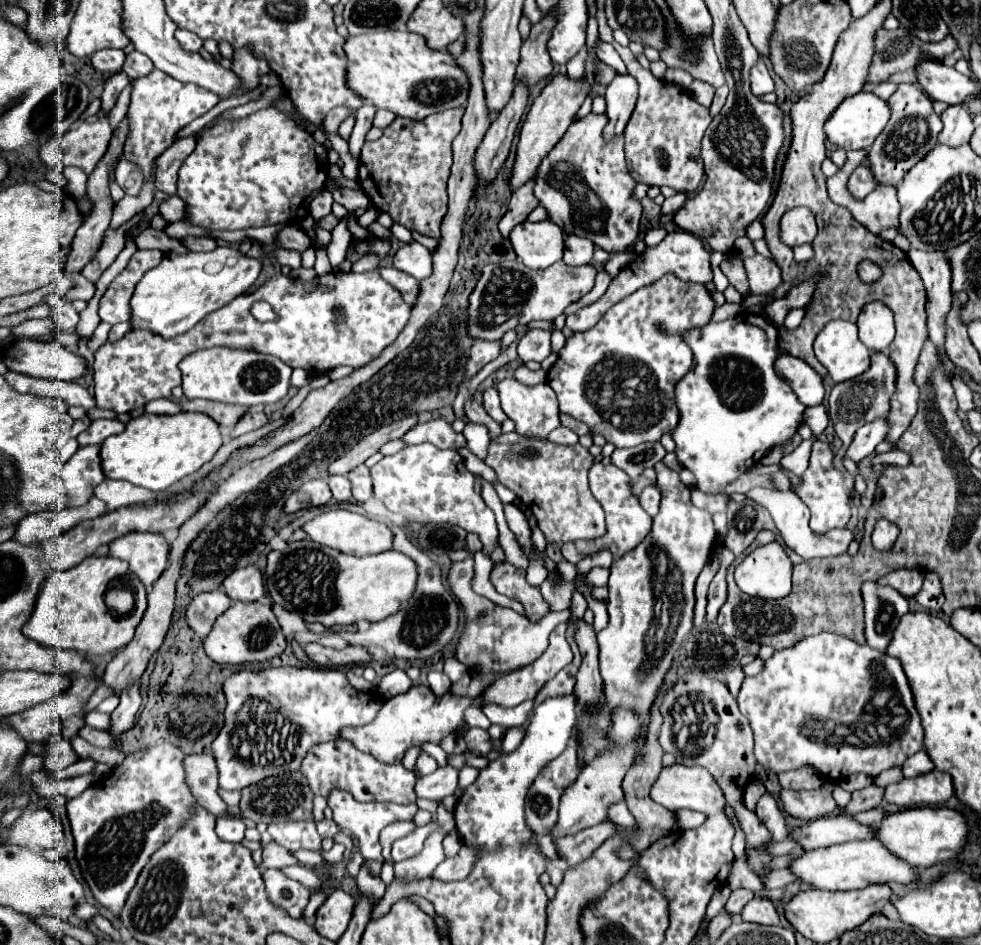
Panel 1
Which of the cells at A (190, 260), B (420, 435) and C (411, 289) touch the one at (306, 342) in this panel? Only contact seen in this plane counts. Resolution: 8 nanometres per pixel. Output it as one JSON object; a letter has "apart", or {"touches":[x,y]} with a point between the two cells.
{"A":{"touches":[190,327]},"B":"apart","C":{"touches":[394,287]}}

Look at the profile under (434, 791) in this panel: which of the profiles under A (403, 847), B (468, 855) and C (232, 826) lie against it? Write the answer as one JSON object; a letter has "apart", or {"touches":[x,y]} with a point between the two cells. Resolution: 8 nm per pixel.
{"A":"apart","B":"apart","C":"apart"}

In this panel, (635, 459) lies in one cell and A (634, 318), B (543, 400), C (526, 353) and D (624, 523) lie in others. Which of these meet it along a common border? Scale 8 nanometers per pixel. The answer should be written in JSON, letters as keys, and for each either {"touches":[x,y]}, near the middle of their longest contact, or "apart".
{"A":{"touches":[637,443]},"B":"apart","C":"apart","D":{"touches":[621,469]}}

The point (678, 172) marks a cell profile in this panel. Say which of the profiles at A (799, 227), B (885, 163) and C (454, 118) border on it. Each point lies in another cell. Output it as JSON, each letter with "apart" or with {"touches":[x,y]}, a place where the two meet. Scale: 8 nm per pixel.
{"A":"apart","B":"apart","C":"apart"}

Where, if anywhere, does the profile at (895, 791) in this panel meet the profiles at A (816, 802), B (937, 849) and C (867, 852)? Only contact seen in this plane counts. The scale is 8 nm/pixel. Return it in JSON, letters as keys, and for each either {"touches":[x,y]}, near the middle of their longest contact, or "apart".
{"A":"apart","B":{"touches":[919,805]},"C":"apart"}

